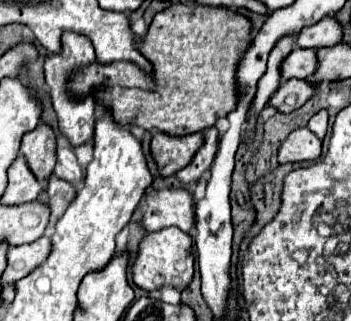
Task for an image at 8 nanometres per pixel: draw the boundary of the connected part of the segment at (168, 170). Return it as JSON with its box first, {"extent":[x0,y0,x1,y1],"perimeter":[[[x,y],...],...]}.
{"extent":[151,133,205,177],"perimeter":[[[155,133],[151,139],[151,153],[159,165],[161,177],[175,175],[179,169],[187,167],[201,143],[205,143],[203,133],[191,133],[185,137]]]}

